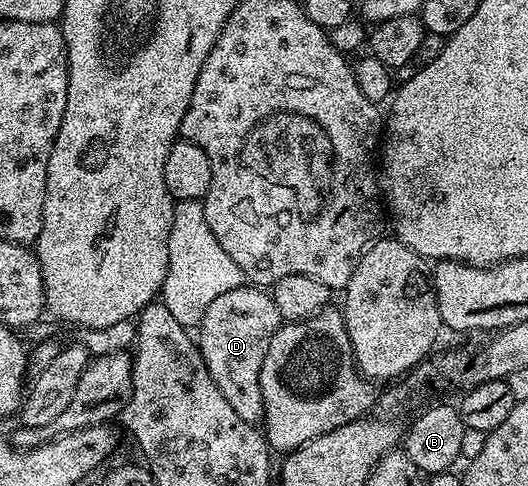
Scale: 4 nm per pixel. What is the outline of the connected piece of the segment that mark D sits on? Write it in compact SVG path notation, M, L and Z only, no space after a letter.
M241 286L230 290L227 294L221 294L210 302L202 322L198 325L198 343L200 353L210 370L210 378L222 390L226 402L238 413L248 424L259 425L264 418L264 403L262 402L262 386L260 385L260 371L262 362L266 358L266 350L270 346L270 340L275 332L280 329L282 317L278 306L272 301L271 295L260 286Z

